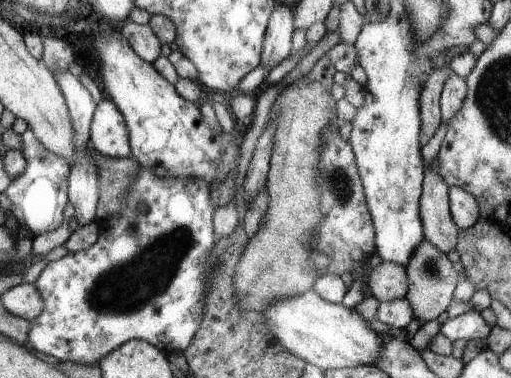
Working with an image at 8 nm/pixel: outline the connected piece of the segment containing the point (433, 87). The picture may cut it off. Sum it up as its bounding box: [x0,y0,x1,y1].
[421,65,454,147]

